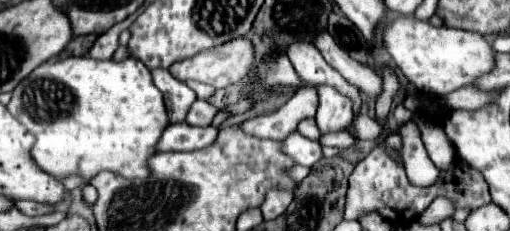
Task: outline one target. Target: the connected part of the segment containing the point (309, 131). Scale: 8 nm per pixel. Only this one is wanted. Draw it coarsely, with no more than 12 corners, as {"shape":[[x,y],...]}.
{"shape":[[314,118],[298,124],[298,132],[310,140],[320,140],[322,132]]}

